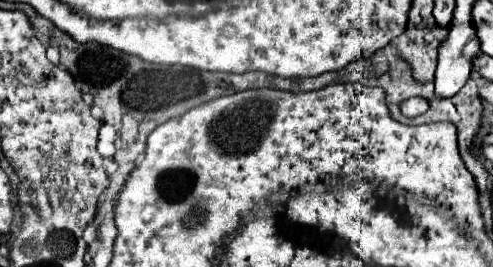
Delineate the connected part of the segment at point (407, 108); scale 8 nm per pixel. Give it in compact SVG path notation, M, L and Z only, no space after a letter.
M408 98L408 100L404 100L400 104L400 110L402 110L404 116L410 116L412 118L412 116L424 114L428 110L428 104L426 104L424 98Z

